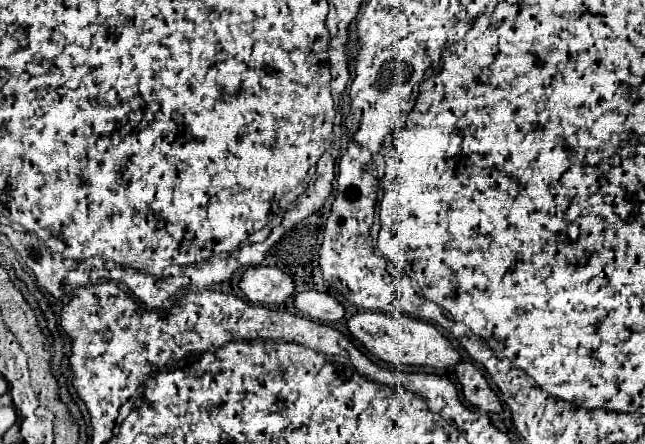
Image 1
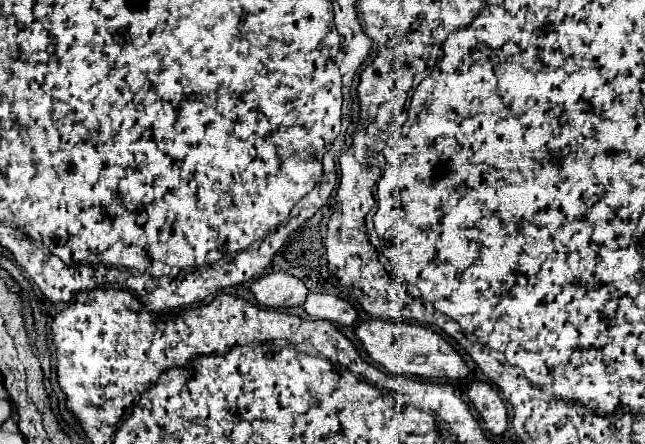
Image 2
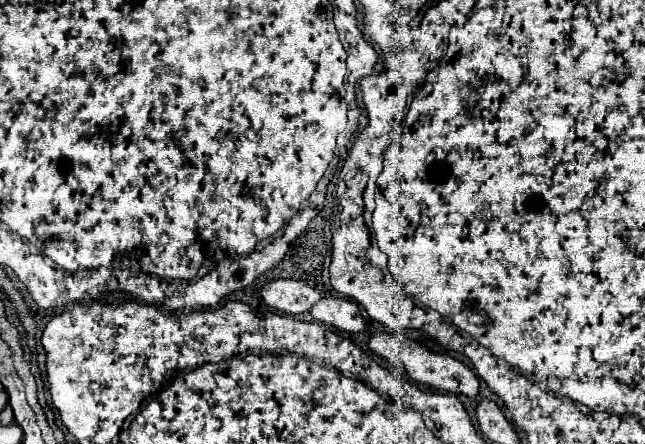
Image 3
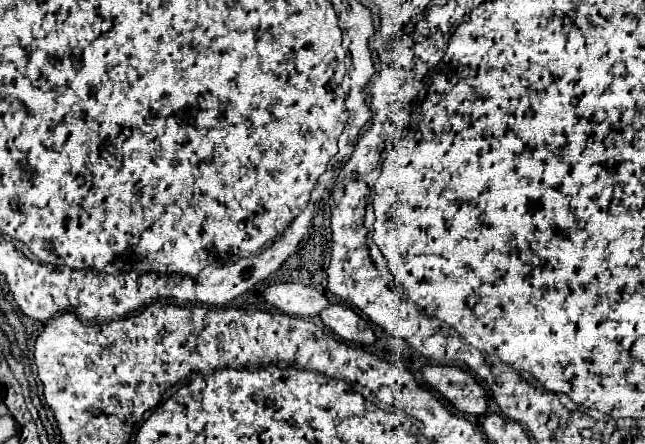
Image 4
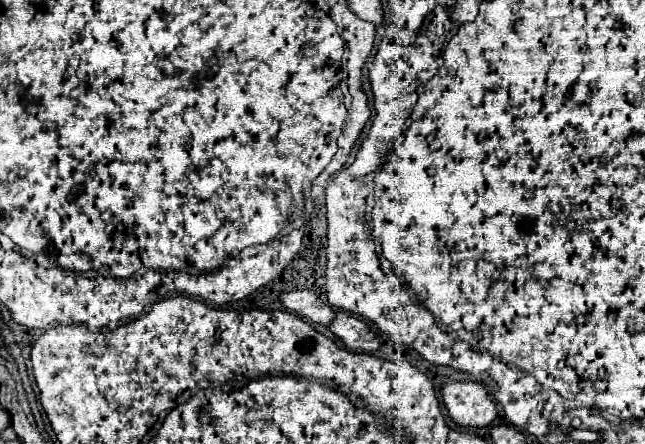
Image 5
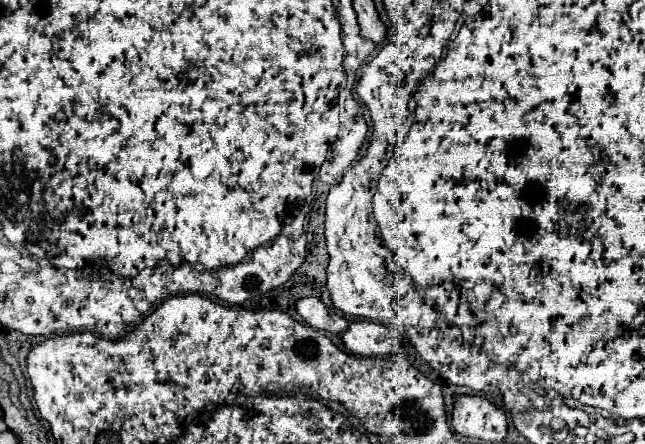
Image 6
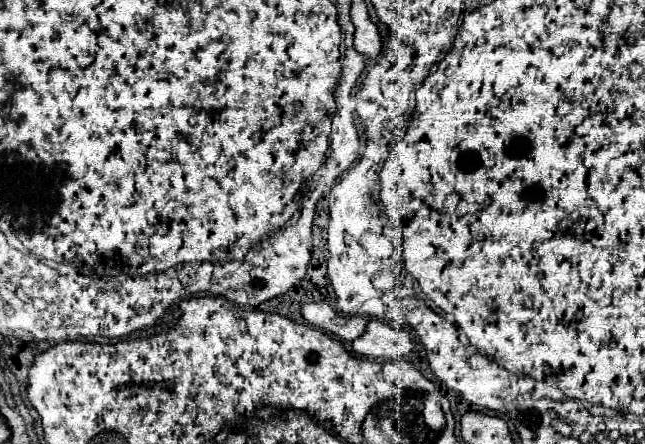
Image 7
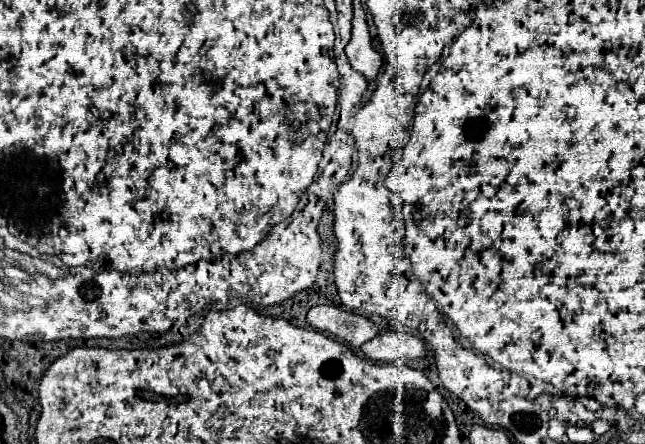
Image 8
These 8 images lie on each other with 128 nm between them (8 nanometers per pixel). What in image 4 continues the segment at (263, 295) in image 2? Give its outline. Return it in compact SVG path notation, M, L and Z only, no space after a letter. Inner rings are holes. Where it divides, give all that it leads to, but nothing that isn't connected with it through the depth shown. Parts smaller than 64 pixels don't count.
M282 282L266 288L266 302L292 316L316 316L328 306L328 300L310 286L300 282Z

